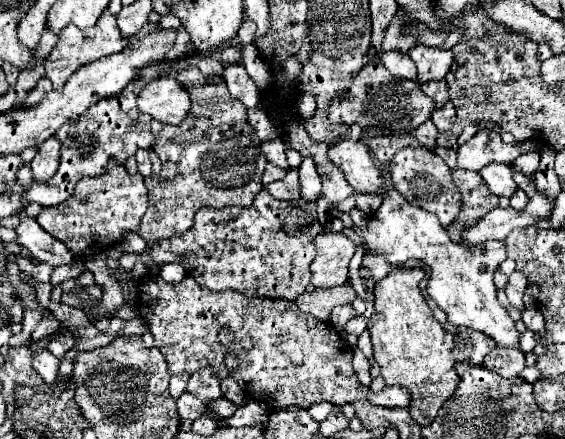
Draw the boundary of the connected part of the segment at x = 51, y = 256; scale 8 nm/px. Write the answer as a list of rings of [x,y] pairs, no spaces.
[[[20,212],[20,224],[16,228],[16,242],[24,246],[26,250],[30,250],[30,254],[36,260],[46,262],[50,266],[60,266],[60,264],[68,264],[76,260],[68,252],[68,248],[60,244],[60,240],[52,240],[52,236],[44,232],[42,226],[34,218],[28,218],[26,212]]]

